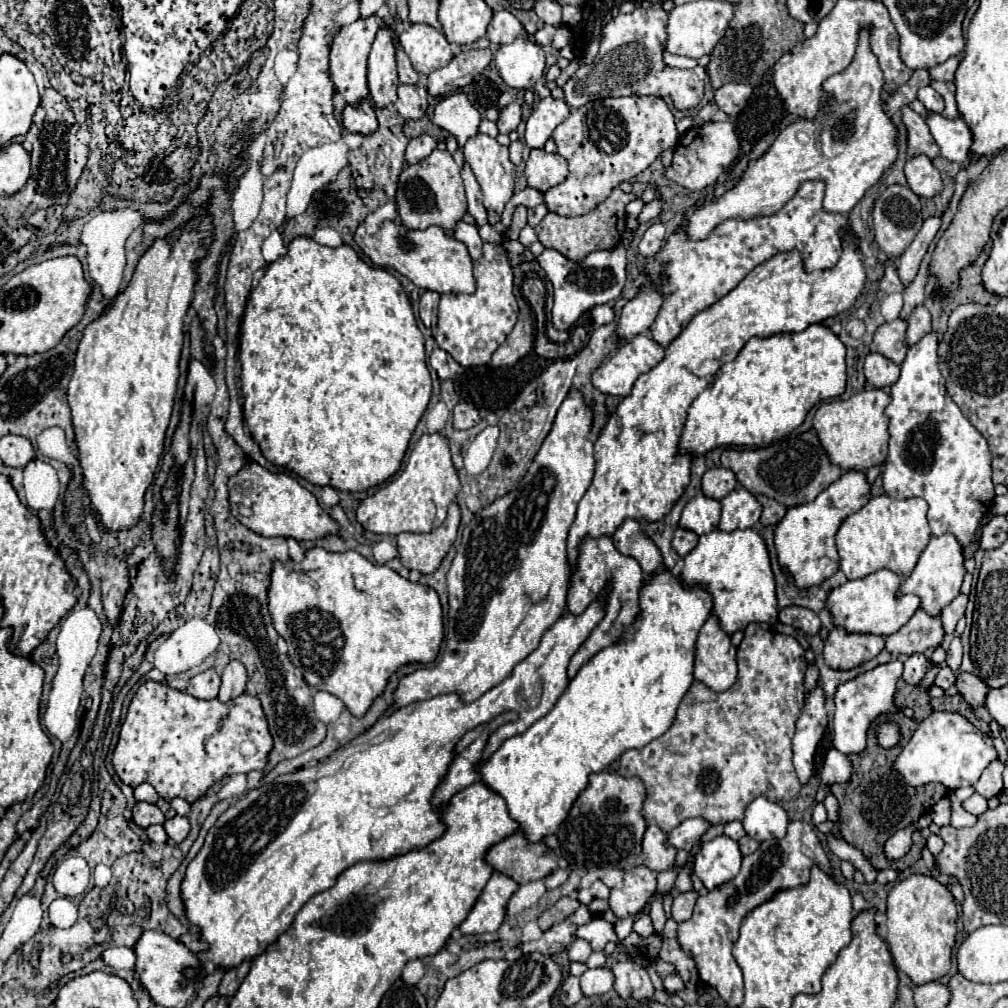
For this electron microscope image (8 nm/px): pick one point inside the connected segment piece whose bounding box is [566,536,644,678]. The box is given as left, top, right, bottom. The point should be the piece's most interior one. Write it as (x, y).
(598, 560)

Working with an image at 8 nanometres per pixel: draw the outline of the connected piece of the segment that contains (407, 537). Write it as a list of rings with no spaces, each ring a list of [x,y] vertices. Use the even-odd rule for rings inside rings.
[[[456,502],[448,508],[448,518],[442,526],[426,534],[402,532],[398,534],[400,560],[408,570],[418,570],[422,574],[432,574],[440,566],[442,558],[448,554],[452,542],[456,540],[460,524],[460,508]]]

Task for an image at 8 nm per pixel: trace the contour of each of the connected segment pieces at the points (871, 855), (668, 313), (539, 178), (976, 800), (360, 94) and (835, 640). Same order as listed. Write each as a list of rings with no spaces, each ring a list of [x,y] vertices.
[[[896,714],[892,716],[896,722],[900,722],[902,726],[902,742],[894,748],[880,748],[876,738],[874,738],[874,728],[870,728],[868,734],[868,746],[858,752],[858,754],[850,754],[848,760],[852,762],[854,774],[846,784],[832,784],[830,792],[836,796],[838,804],[840,804],[840,834],[842,838],[852,844],[854,848],[858,848],[864,858],[868,862],[872,862],[872,866],[876,870],[882,868],[896,868],[902,870],[904,868],[904,860],[886,860],[884,856],[884,844],[886,840],[896,834],[900,828],[908,826],[908,822],[916,822],[924,812],[926,812],[926,800],[936,800],[940,796],[934,796],[936,792],[930,792],[930,786],[922,786],[922,788],[908,788],[908,784],[900,782],[900,778],[892,772],[892,762],[896,760],[896,756],[900,754],[900,750],[908,744],[910,734],[916,728],[916,722],[906,718],[904,714]]]
[[[822,180],[804,182],[800,186],[800,190],[776,214],[770,214],[770,216],[764,216],[764,218],[750,218],[750,220],[728,218],[728,220],[720,222],[710,232],[710,236],[704,238],[704,240],[688,238],[686,220],[682,224],[678,224],[678,228],[668,236],[668,240],[660,248],[660,252],[646,258],[646,264],[644,264],[644,274],[650,278],[650,284],[654,284],[658,294],[662,296],[662,306],[658,310],[658,316],[656,316],[654,324],[650,326],[652,338],[662,348],[666,348],[668,342],[672,342],[672,338],[676,338],[676,334],[680,334],[680,330],[688,324],[688,318],[692,318],[692,314],[698,314],[700,310],[706,310],[708,306],[712,306],[712,302],[716,302],[716,298],[722,298],[724,294],[728,294],[728,290],[736,288],[736,282],[740,282],[740,278],[744,278],[744,274],[748,274],[758,264],[774,258],[780,252],[798,250],[802,254],[806,272],[834,268],[836,262],[840,260],[842,252],[844,252],[842,232],[848,230],[848,224],[846,224],[848,218],[842,216],[842,214],[826,212],[822,208],[822,198],[824,198],[824,182]]]
[[[532,150],[524,174],[528,178],[530,188],[546,192],[564,182],[564,178],[568,176],[568,162],[560,154]]]
[[[972,794],[968,800],[964,800],[962,806],[964,806],[966,812],[970,812],[970,814],[974,814],[974,816],[980,816],[980,814],[984,814],[984,812],[988,810],[986,800],[980,798],[980,794]]]
[[[372,14],[368,18],[358,18],[356,22],[352,22],[348,26],[342,26],[332,38],[332,46],[330,46],[330,78],[334,82],[334,88],[352,106],[356,106],[364,96],[368,96],[366,62],[368,62],[370,46],[372,46],[374,38],[376,38],[376,32],[380,28],[384,28],[384,26],[386,26],[386,22],[378,14]]]
[[[836,626],[824,644],[824,660],[836,670],[850,670],[872,660],[884,648],[884,638],[876,634],[852,634]]]

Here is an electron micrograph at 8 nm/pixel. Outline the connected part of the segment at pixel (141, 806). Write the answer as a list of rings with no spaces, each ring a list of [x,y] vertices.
[[[136,802],[136,806],[132,808],[132,820],[140,828],[148,828],[152,824],[162,824],[166,818],[158,806],[146,804],[146,802]]]

